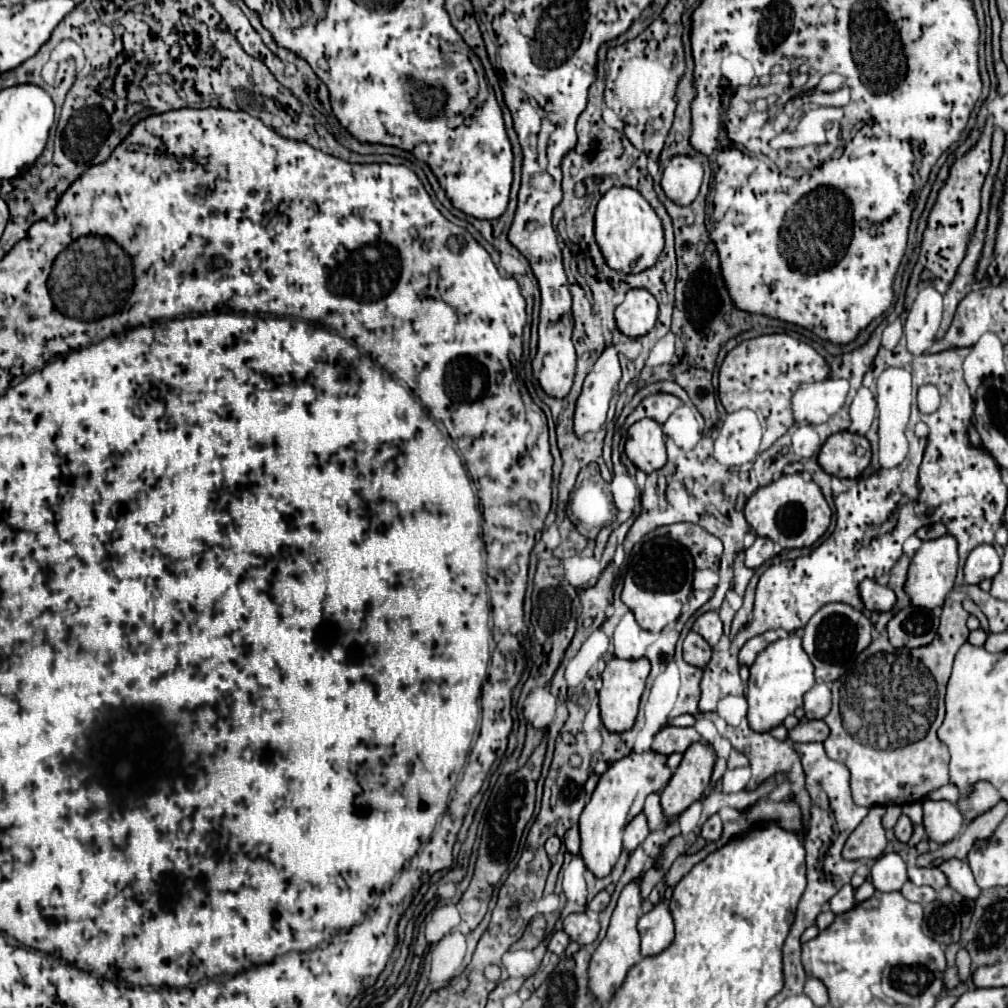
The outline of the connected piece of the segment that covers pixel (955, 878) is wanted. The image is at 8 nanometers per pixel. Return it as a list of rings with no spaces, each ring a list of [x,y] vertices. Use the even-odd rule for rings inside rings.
[[[948,860],[948,862],[944,862],[940,866],[940,870],[948,876],[950,888],[960,892],[964,898],[972,898],[972,900],[978,898],[980,888],[976,886],[972,870],[970,870],[970,866],[966,862],[962,862],[962,860]]]

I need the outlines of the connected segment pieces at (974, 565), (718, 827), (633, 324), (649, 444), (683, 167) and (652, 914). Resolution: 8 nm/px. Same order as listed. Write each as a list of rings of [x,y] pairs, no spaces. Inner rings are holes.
[[[982,544],[974,548],[964,566],[964,582],[980,584],[984,578],[994,578],[1000,572],[1000,556],[994,546]]]
[[[710,816],[708,822],[702,826],[702,836],[706,840],[718,840],[720,832],[722,832],[722,820],[718,816]]]
[[[632,288],[630,292],[626,292],[624,302],[616,308],[616,324],[620,332],[630,338],[638,338],[650,332],[656,316],[658,302],[644,288]]]
[[[638,420],[628,430],[626,456],[636,464],[636,468],[646,474],[662,468],[666,464],[666,438],[662,426],[656,420]]]
[[[672,156],[662,174],[662,188],[670,200],[686,206],[698,196],[702,176],[704,168],[692,156]]]
[[[664,902],[656,904],[648,914],[638,920],[642,940],[642,956],[656,956],[674,942],[674,922]]]

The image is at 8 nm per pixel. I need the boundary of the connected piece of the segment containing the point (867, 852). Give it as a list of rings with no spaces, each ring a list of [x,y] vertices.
[[[872,806],[868,816],[858,824],[858,828],[846,840],[842,856],[846,860],[862,860],[862,858],[880,858],[886,852],[888,840],[886,830],[882,826],[884,806]]]

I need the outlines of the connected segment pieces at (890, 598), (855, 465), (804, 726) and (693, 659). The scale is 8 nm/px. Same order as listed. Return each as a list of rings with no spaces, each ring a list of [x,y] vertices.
[[[864,580],[860,584],[860,596],[868,610],[890,612],[896,604],[896,594],[890,586],[882,586],[876,580]]]
[[[836,432],[822,444],[818,464],[830,476],[858,478],[870,464],[870,442],[860,434]]]
[[[808,720],[800,722],[792,730],[788,730],[788,738],[792,742],[824,742],[830,730],[822,720]]]
[[[688,632],[684,638],[684,660],[696,668],[704,668],[712,658],[712,648],[696,632]]]

